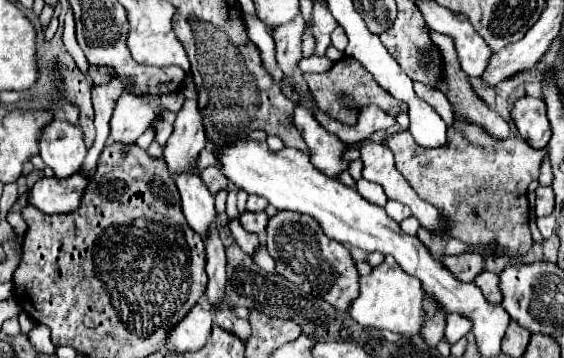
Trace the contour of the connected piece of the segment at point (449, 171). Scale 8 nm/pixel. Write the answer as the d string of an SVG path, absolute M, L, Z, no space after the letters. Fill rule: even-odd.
M454 122L452 128L448 128L448 146L444 146L444 148L424 148L424 146L420 146L420 144L414 141L413 136L408 130L388 134L388 136L382 140L382 144L384 144L388 150L392 150L394 162L396 162L396 170L400 170L400 174L408 180L408 184L414 188L414 192L416 192L422 200L426 200L426 202L430 202L432 206L436 206L436 208L444 214L444 218L450 222L448 232L446 232L448 236L456 236L456 238L460 238L460 240L464 240L464 242L468 242L468 244L478 244L478 242L482 242L482 244L500 244L500 246L504 246L504 254L510 256L510 258L520 258L520 256L524 256L526 248L532 246L530 228L528 228L528 214L530 214L530 210L528 210L528 202L526 202L526 188L528 188L528 184L530 184L532 180L538 178L538 174L540 174L540 164L542 164L544 156L548 154L546 150L536 150L536 148L528 146L520 136L510 136L510 138L506 138L504 142L492 142L492 138L488 138L488 134L484 134L484 130L460 130L460 126L456 126L456 122Z

